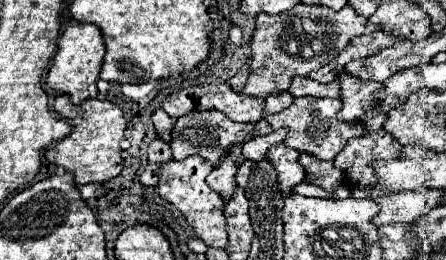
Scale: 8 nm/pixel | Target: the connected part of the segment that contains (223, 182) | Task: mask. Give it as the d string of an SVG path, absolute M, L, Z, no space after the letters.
M225 158L217 168L211 170L211 174L207 176L207 184L219 192L219 196L223 198L223 202L227 204L237 188L235 184L235 170L237 170L237 162L233 162L231 158Z

